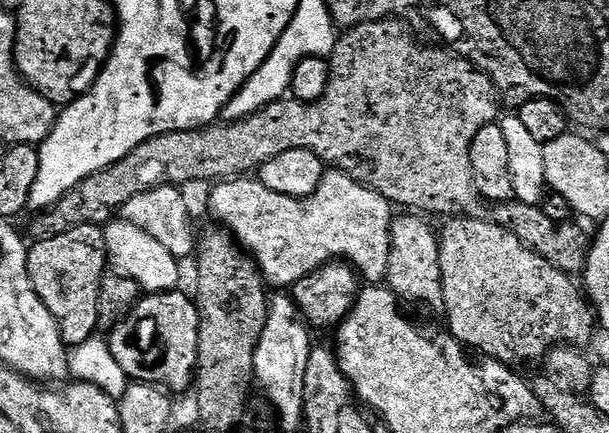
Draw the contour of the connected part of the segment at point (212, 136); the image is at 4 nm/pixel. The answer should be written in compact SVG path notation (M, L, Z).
M391 18L388 20L373 20L372 22L364 22L355 28L345 29L337 37L334 49L328 57L330 66L330 77L328 78L328 86L325 94L318 100L313 100L310 104L303 100L293 98L283 98L272 102L270 105L264 106L256 113L244 117L242 120L232 121L230 123L215 122L205 128L193 128L192 130L180 130L179 132L169 132L168 134L160 134L156 138L152 138L148 142L144 142L140 146L136 146L136 150L132 150L124 158L120 158L120 162L116 162L112 166L108 166L104 170L100 170L96 174L92 174L88 178L84 178L84 182L80 182L72 190L68 190L68 194L64 194L64 198L60 198L60 202L56 202L53 207L39 211L38 216L31 226L30 232L34 235L35 241L47 240L48 238L56 238L60 234L68 234L68 230L76 230L80 226L88 226L96 224L105 226L115 219L116 214L121 213L124 202L128 202L132 198L136 198L136 194L144 194L153 188L164 188L167 186L187 186L186 184L194 184L197 180L210 180L209 182L221 182L227 178L245 177L247 174L253 173L252 170L261 169L272 158L276 158L276 154L284 154L284 150L312 150L312 154L316 154L322 159L323 165L329 166L331 169L339 172L347 172L356 182L365 184L366 187L376 190L385 200L389 200L391 205L398 206L403 204L403 209L417 210L422 214L430 214L426 212L435 212L441 218L473 218L475 220L488 219L491 224L499 224L504 226L504 230L508 230L512 234L516 234L516 238L520 238L520 242L524 242L524 246L528 246L536 254L540 254L548 262L552 262L552 266L556 266L561 272L567 274L581 273L586 267L586 255L590 252L591 237L586 236L586 232L576 222L562 223L560 221L552 221L544 214L541 207L522 204L519 202L494 202L489 205L490 213L486 213L488 208L487 201L478 195L478 188L474 185L474 171L472 170L472 162L470 161L470 147L474 144L476 134L480 134L480 130L484 130L484 126L495 123L499 119L498 104L500 105L500 97L498 88L486 75L475 66L475 64L458 55L457 51L447 50L445 47L425 48L420 41L414 37L415 29L407 24L404 20Z

